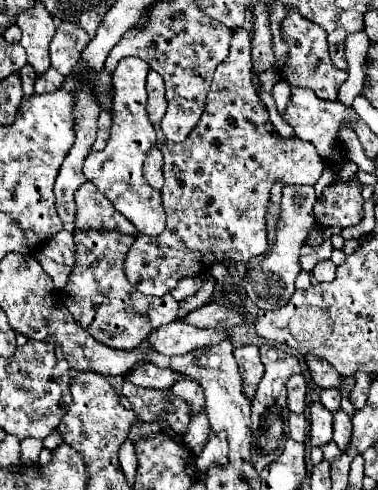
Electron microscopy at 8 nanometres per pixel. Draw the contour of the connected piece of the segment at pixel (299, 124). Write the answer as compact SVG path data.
M291 88L291 98L289 98L289 104L283 112L283 120L293 126L295 134L301 138L301 140L309 140L317 150L319 150L319 156L333 168L339 168L337 162L329 162L327 158L337 150L337 152L345 152L343 150L343 144L339 142L339 126L341 126L341 120L347 120L347 122L353 122L357 120L359 116L355 114L353 108L347 108L343 106L339 100L331 102L331 100L321 100L315 96L313 90L305 90L305 88Z

